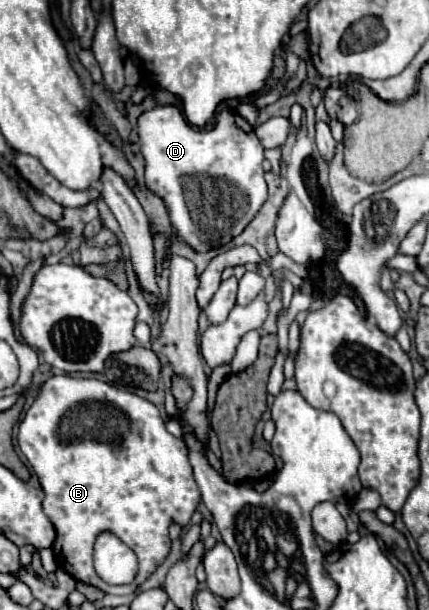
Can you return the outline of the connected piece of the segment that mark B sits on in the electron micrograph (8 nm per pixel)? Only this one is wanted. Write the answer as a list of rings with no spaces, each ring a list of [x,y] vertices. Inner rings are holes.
[[[51,376],[43,384],[39,396],[35,398],[23,422],[19,424],[17,444],[29,460],[29,464],[33,466],[35,474],[39,476],[41,488],[45,492],[43,512],[53,522],[57,532],[55,542],[51,546],[57,566],[71,574],[75,580],[101,588],[107,594],[135,592],[137,586],[143,584],[147,576],[169,554],[169,524],[177,522],[179,526],[185,526],[201,500],[201,492],[193,478],[193,468],[189,466],[187,446],[183,440],[171,436],[165,430],[165,422],[155,404],[131,392],[117,390],[115,386],[109,386],[101,380]],[[105,530],[111,530],[137,554],[137,582],[127,586],[109,586],[95,574],[93,544],[95,538]]]

